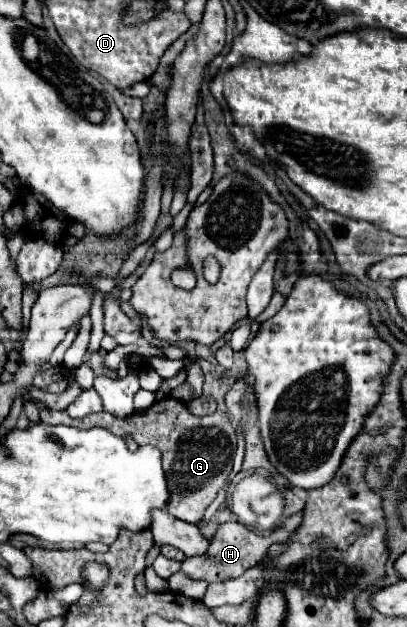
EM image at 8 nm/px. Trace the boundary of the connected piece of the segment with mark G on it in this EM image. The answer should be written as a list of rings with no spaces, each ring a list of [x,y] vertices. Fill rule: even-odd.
[[[164,397],[142,413],[132,413],[124,419],[112,417],[106,411],[86,415],[84,419],[72,419],[66,411],[40,411],[40,419],[50,425],[72,425],[76,429],[104,427],[118,437],[130,435],[140,445],[158,447],[162,451],[162,465],[170,489],[170,503],[166,511],[188,523],[198,523],[204,517],[206,507],[216,499],[228,473],[232,471],[236,433],[228,415],[224,411],[216,411],[206,417],[196,417],[182,401],[176,401],[174,397]]]

